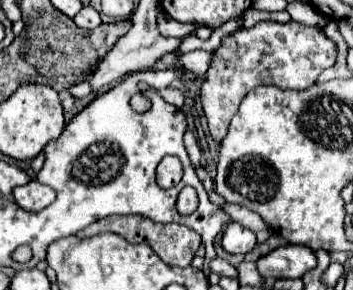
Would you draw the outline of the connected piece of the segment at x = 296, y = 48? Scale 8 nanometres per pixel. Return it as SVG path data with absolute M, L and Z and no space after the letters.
M295 21L289 23L257 23L253 29L241 29L237 31L233 37L227 37L223 41L223 45L213 53L215 57L211 59L211 67L207 71L207 79L201 87L201 103L209 121L209 129L213 139L219 143L225 135L227 135L227 127L229 121L233 119L233 115L237 113L237 107L241 103L241 99L255 87L259 85L277 85L281 89L307 89L311 87L317 77L329 69L335 63L337 57L337 47L333 41L329 41L323 33L323 29L317 27L305 27L299 25Z

